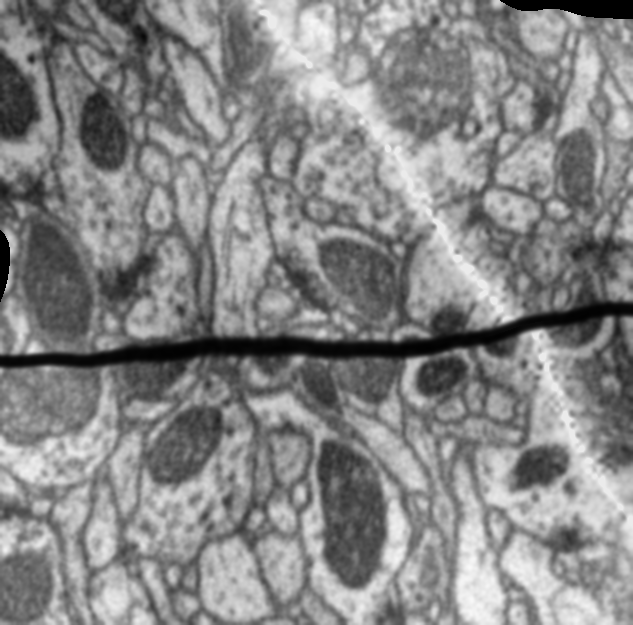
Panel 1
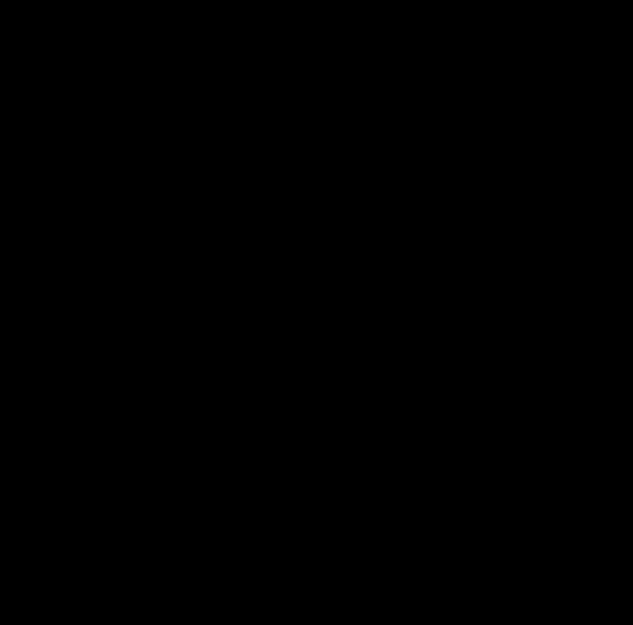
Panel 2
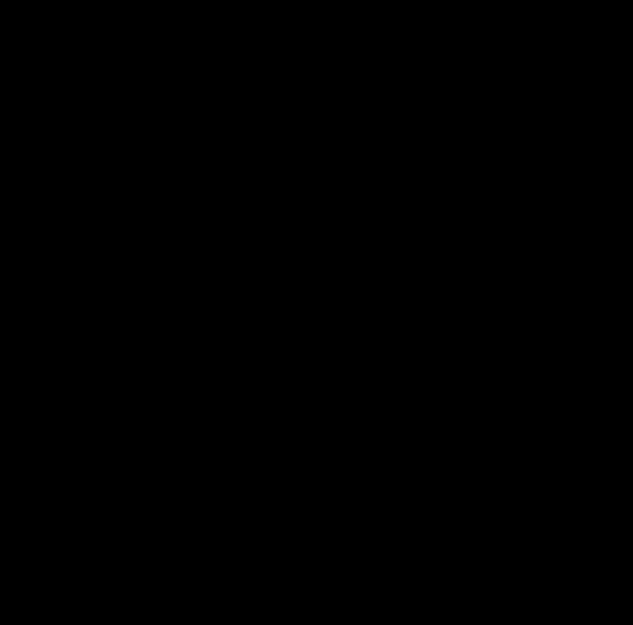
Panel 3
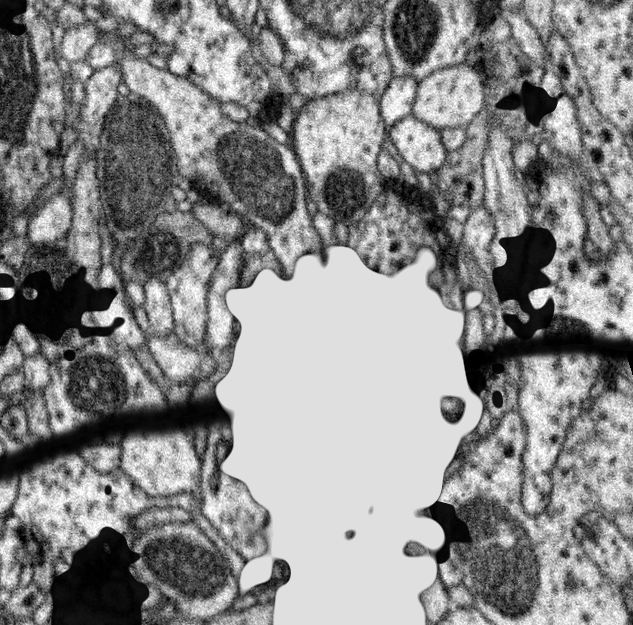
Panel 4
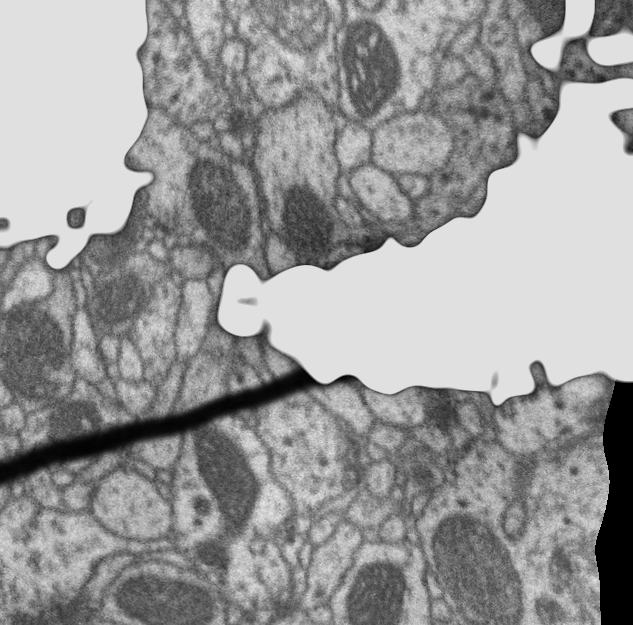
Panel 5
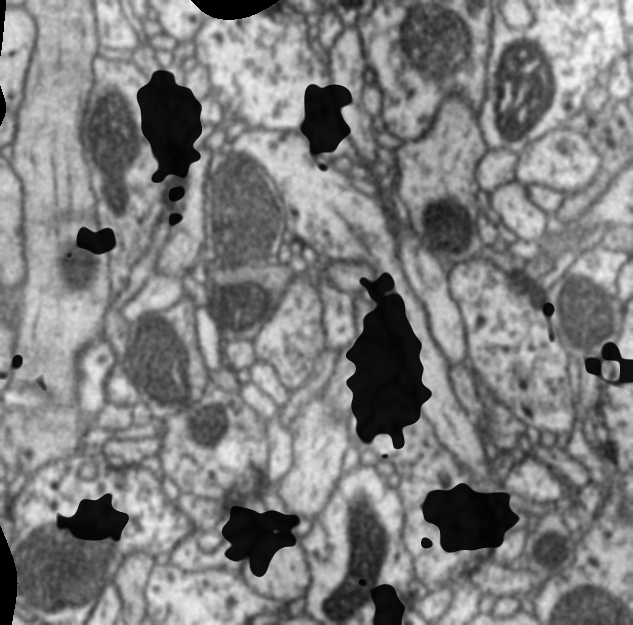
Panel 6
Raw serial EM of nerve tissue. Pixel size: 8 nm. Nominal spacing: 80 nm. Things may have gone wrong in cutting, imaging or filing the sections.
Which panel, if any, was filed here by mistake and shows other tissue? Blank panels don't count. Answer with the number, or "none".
none

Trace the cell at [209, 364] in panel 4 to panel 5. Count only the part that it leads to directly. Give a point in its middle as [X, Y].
[136, 398]

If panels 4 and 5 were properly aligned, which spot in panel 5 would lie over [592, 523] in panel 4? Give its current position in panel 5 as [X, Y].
[566, 550]

